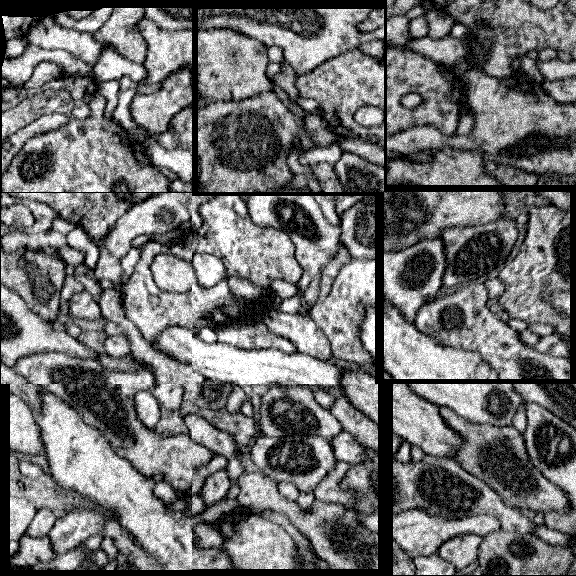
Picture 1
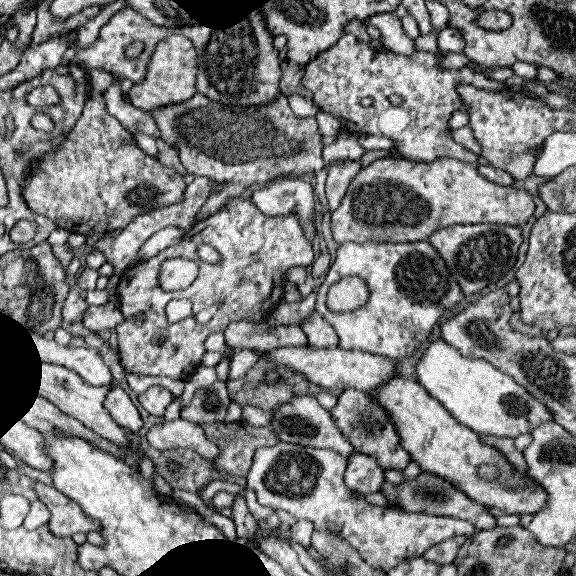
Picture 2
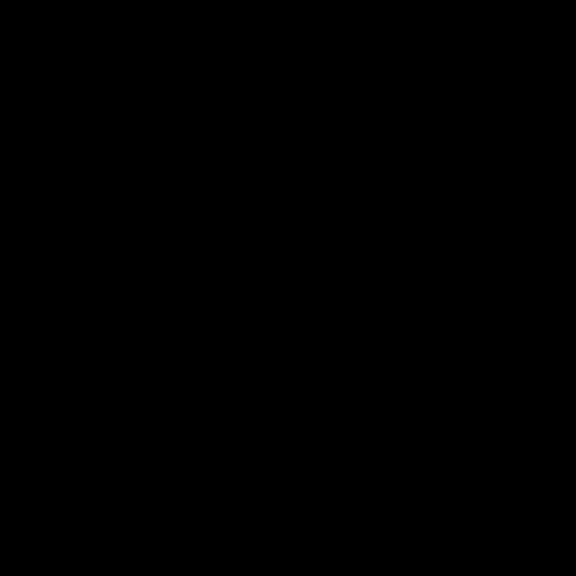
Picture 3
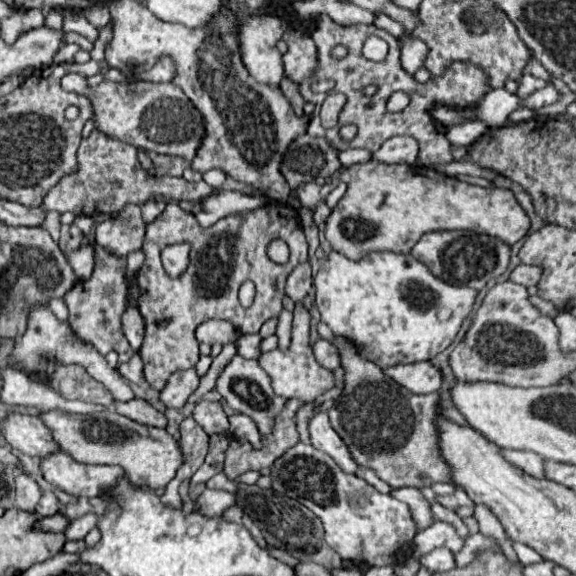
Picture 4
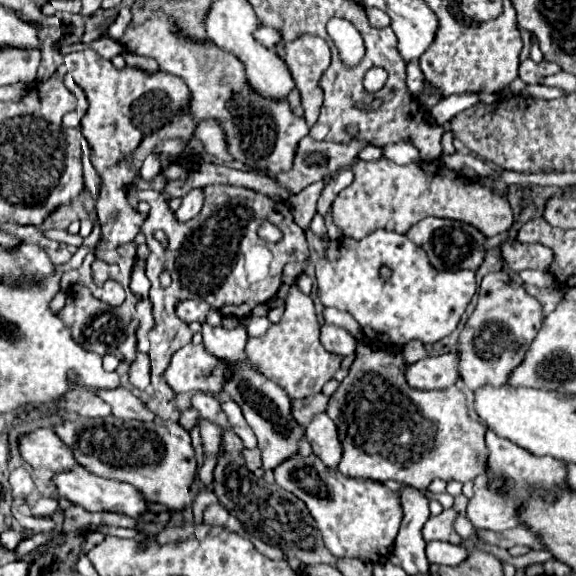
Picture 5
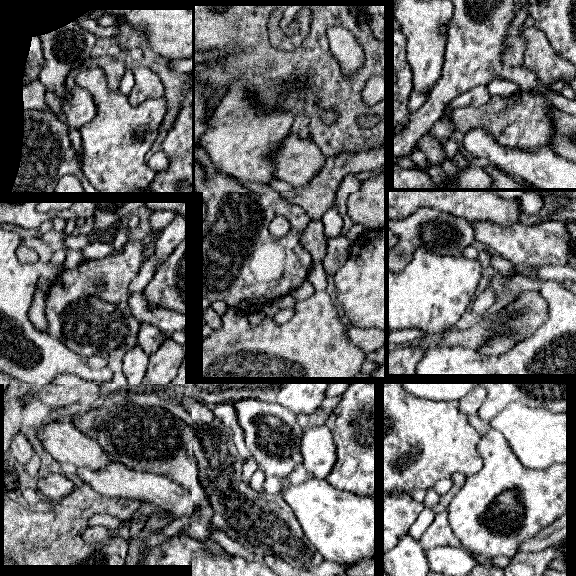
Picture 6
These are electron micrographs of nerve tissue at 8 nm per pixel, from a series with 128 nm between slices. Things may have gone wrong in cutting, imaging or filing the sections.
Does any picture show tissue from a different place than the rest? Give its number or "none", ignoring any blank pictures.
none

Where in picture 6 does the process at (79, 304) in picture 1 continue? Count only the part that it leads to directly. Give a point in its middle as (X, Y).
(150, 338)

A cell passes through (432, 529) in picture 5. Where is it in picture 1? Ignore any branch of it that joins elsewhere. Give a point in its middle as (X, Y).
(462, 550)

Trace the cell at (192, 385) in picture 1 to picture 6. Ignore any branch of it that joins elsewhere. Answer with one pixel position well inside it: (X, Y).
(266, 525)

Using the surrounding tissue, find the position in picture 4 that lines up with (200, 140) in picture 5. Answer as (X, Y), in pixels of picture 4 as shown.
(202, 148)

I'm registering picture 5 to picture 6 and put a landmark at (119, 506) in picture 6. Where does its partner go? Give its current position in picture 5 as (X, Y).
(118, 525)

